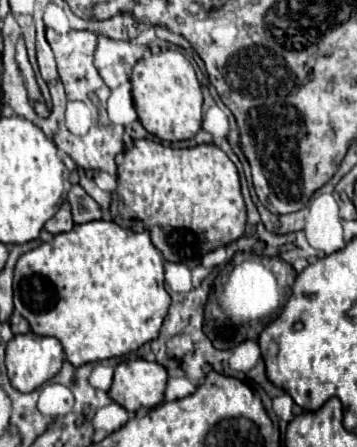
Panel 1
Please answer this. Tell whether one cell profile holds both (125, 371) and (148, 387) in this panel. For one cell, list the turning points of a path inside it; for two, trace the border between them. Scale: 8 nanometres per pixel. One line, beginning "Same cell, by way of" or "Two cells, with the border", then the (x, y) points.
Same cell, by way of (131, 381)

